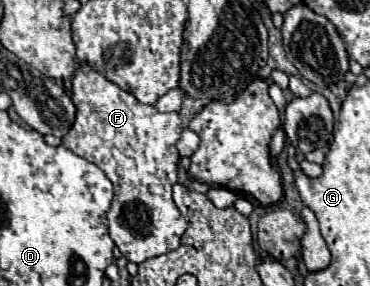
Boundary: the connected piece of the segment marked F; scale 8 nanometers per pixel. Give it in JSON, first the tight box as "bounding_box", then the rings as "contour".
{"bounding_box":[62,64,188,264],"contour":[[[86,64],[80,66],[72,78],[72,102],[78,112],[70,132],[62,136],[62,144],[74,154],[94,162],[114,184],[114,198],[108,210],[108,230],[114,244],[134,264],[176,250],[188,228],[184,216],[180,214],[180,210],[172,200],[172,186],[178,180],[178,160],[180,160],[176,142],[180,140],[182,134],[178,112],[162,114],[154,106],[140,104],[130,92],[106,80],[100,72],[92,70]]]}

